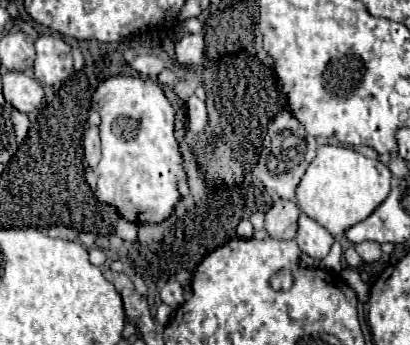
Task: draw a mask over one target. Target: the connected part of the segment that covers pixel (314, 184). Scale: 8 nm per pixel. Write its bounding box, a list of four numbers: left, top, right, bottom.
[297,145,391,235]

